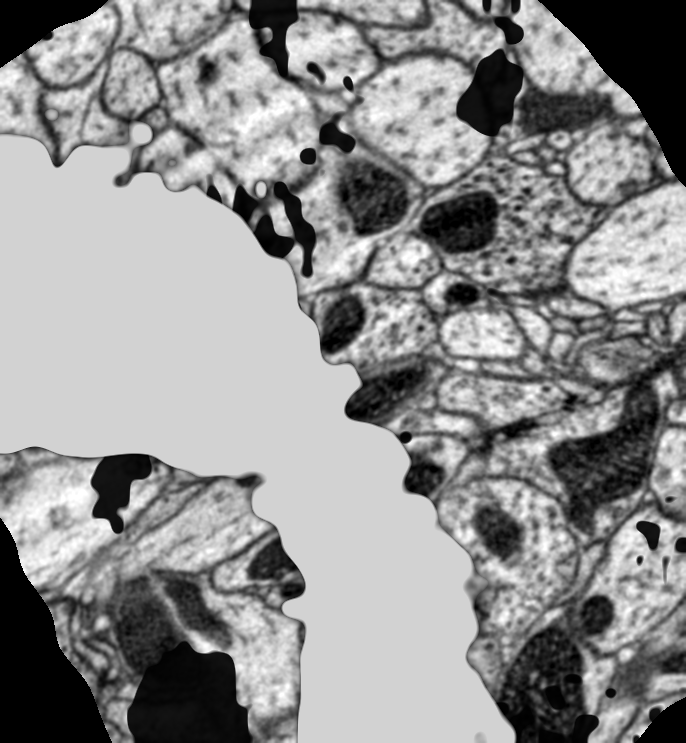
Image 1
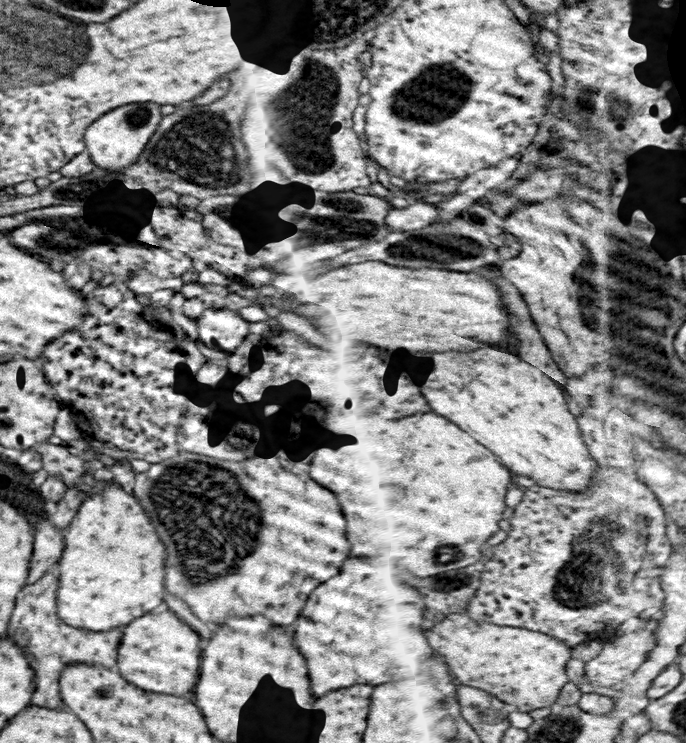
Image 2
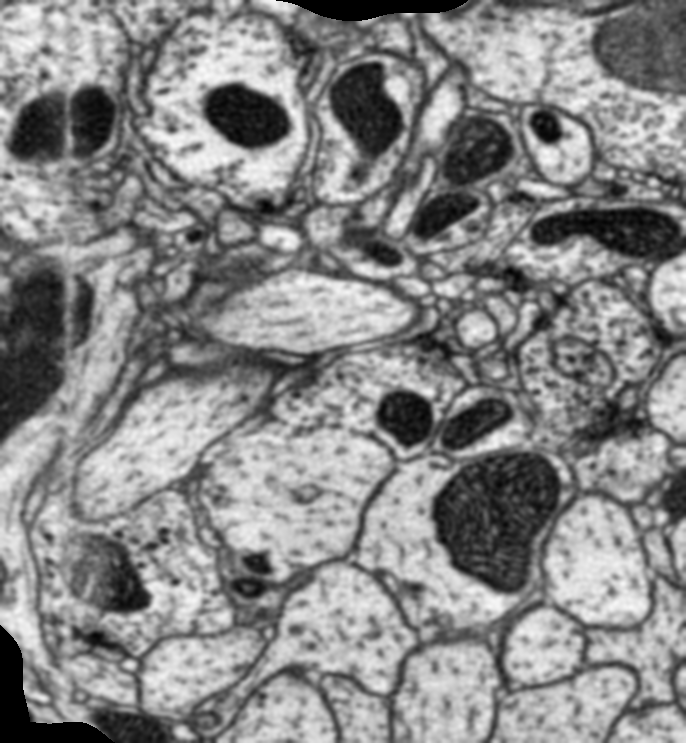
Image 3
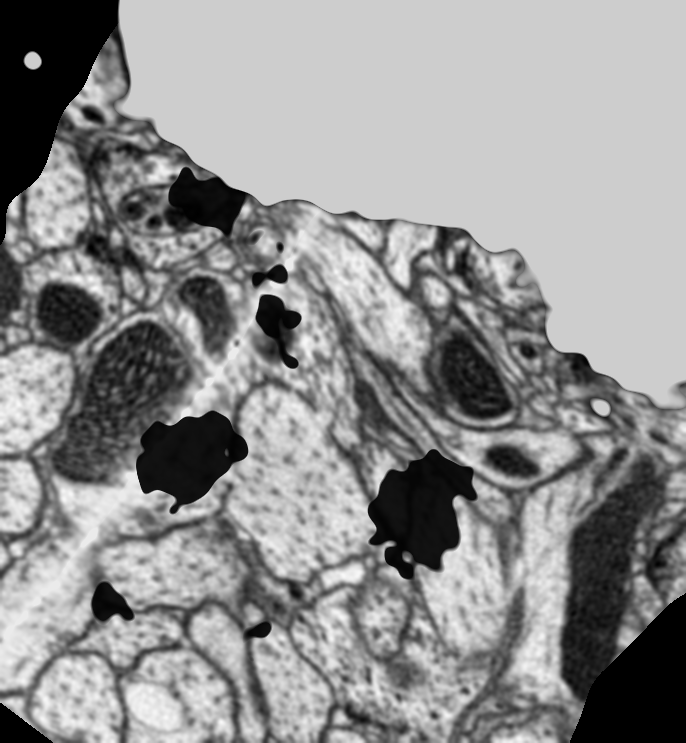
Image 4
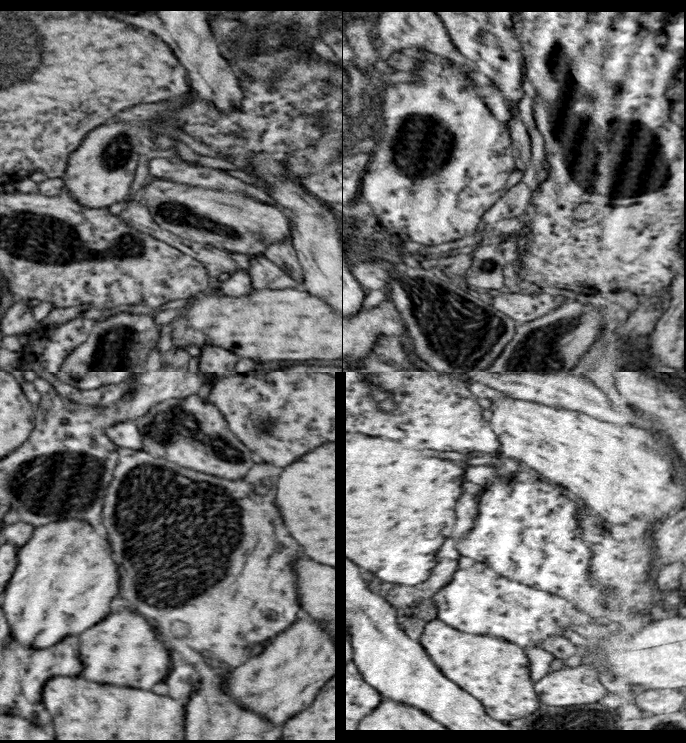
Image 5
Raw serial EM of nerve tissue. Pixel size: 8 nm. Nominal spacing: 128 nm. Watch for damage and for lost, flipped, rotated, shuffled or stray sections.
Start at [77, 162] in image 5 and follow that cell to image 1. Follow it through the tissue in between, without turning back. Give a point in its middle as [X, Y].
[679, 452]

